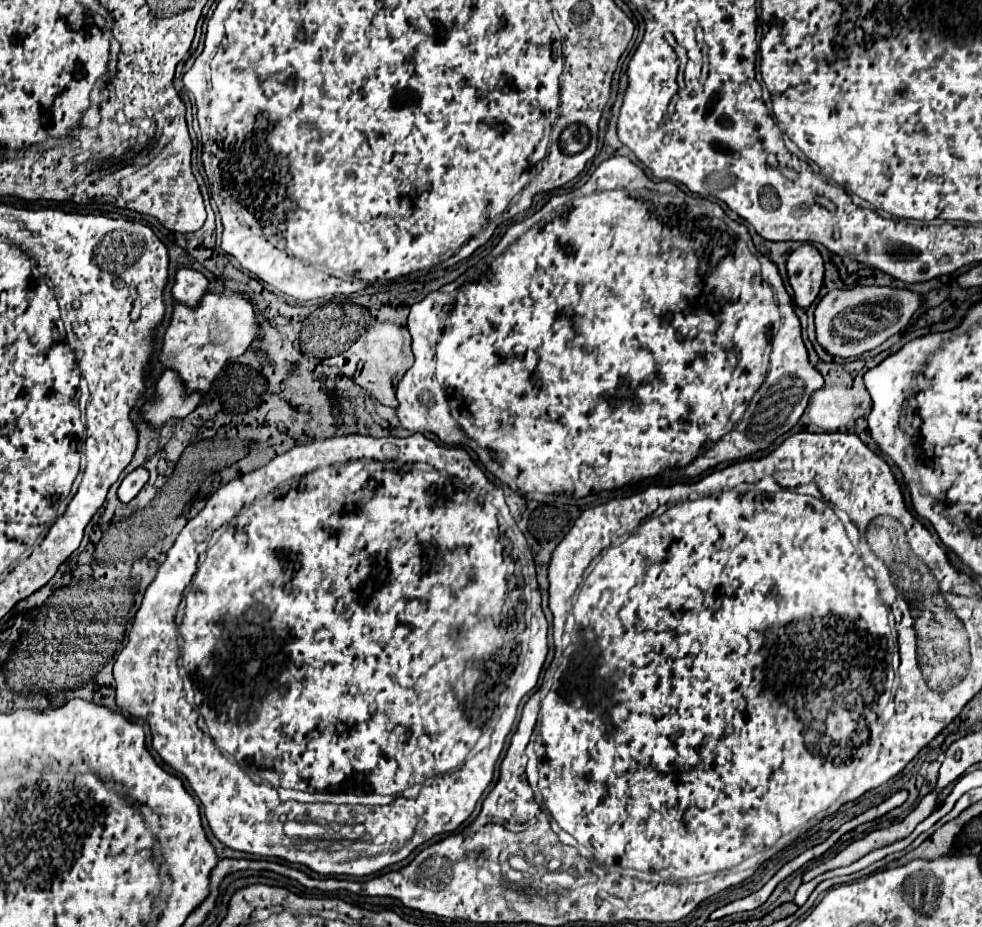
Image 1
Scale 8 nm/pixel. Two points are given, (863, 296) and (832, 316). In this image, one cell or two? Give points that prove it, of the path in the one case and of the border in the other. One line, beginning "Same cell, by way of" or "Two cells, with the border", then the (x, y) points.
Same cell, by way of (834, 311)

